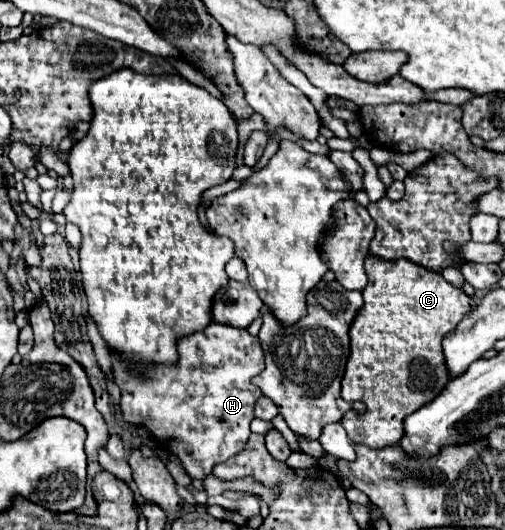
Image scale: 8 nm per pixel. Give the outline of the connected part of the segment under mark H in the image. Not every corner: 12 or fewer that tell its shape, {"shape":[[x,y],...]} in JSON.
{"shape":[[210,323],[172,365],[112,351],[126,423],[192,479],[246,447],[262,347]]}

